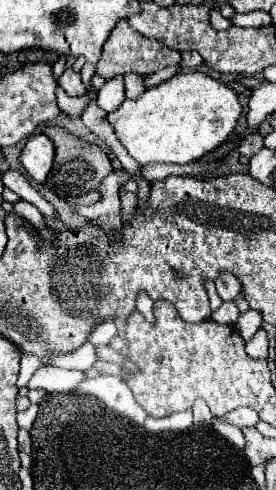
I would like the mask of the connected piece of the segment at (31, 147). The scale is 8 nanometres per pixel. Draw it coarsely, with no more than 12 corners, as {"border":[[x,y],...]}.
{"border":[[45,134],[27,140],[19,162],[31,180],[45,182],[55,156]]}

